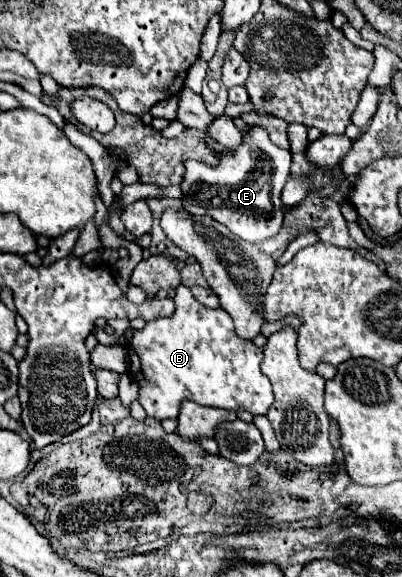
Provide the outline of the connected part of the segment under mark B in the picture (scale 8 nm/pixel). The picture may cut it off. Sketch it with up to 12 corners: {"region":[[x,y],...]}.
{"region":[[174,296],[130,370],[156,420],[182,400],[266,414],[260,348],[222,308]]}

